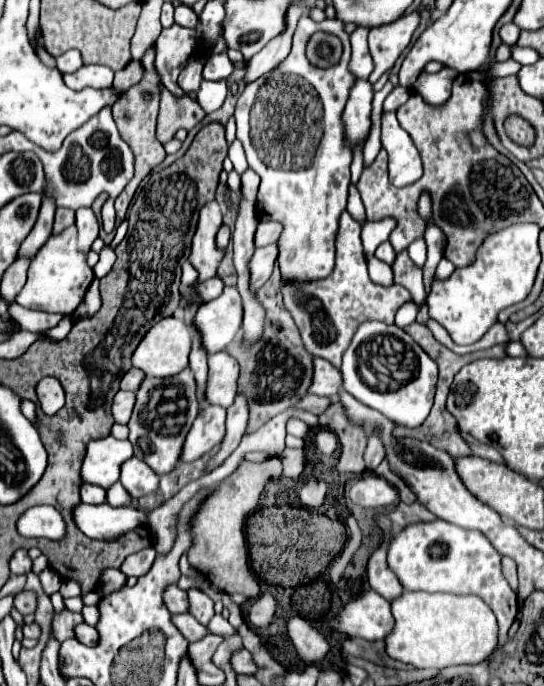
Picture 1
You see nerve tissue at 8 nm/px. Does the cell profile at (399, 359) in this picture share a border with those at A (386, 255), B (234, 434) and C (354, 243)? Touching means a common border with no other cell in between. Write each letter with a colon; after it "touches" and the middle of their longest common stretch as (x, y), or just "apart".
A: apart
B: apart
C: touches (355, 332)

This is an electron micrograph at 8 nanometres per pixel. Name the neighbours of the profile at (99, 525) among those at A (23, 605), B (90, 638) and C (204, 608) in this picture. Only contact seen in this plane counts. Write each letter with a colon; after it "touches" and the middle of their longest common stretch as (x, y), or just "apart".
A: apart
B: apart
C: apart

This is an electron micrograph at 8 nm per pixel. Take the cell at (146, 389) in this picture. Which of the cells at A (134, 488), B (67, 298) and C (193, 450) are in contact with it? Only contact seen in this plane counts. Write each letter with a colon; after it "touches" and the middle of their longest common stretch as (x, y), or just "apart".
A: touches (146, 463)
B: apart
C: touches (187, 434)

